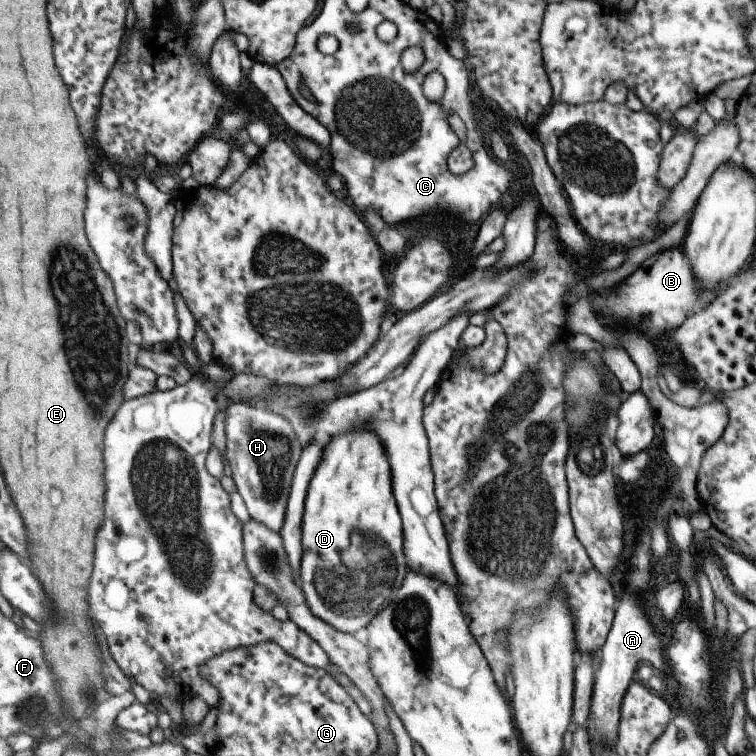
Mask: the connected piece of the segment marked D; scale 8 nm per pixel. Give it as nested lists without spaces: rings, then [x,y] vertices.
[[[373,432],[335,435],[310,484],[302,526],[302,563],[299,583],[313,614],[337,630],[354,635],[395,602],[409,572],[402,513],[394,493],[394,481],[387,451]]]

